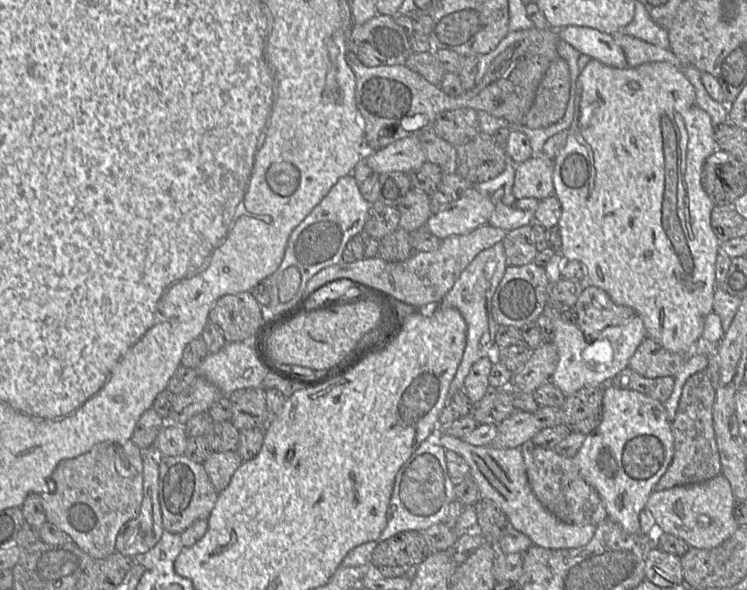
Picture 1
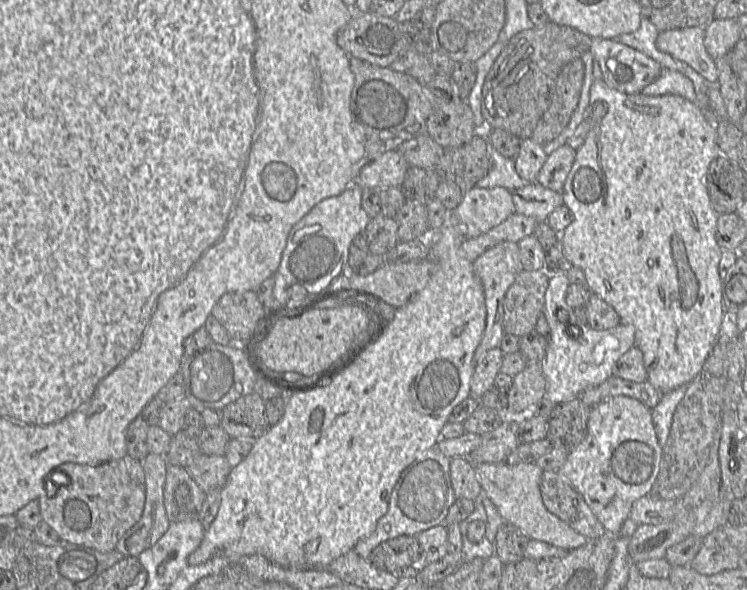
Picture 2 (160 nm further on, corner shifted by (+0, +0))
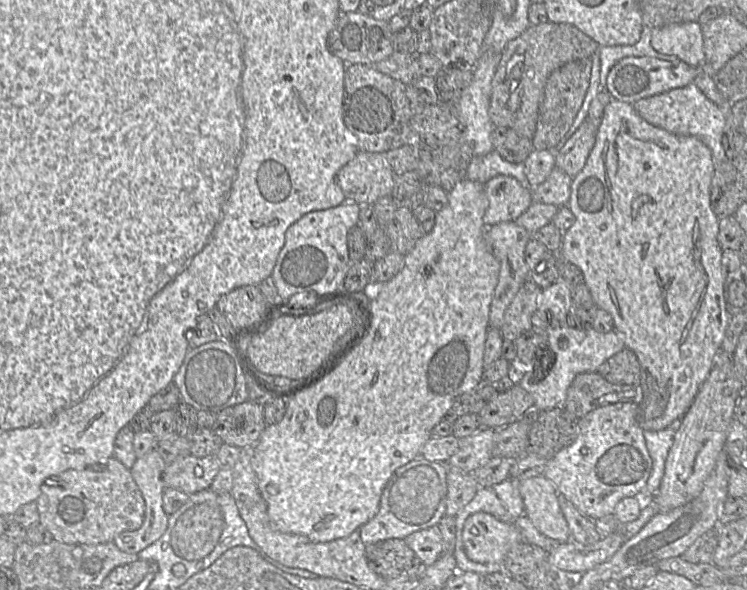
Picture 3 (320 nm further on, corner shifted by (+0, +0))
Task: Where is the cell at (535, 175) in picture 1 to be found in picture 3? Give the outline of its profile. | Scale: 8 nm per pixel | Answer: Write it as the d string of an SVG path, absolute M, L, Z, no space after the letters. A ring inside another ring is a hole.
M585 120L562 147L555 152L555 166L574 178L583 169L595 145L599 127Z

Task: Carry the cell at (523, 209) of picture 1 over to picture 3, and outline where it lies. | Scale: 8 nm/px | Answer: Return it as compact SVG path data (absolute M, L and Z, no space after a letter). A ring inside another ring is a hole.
M556 166L540 185L530 188L534 202L552 204L558 207L567 205L571 194L572 178Z

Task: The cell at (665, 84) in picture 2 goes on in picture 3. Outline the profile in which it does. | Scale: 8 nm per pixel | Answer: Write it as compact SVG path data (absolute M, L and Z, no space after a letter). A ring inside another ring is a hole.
M694 84L643 98L633 104L637 114L648 123L680 136L694 136L711 150L715 163L725 161L722 137L728 128L728 108L723 110L709 100Z

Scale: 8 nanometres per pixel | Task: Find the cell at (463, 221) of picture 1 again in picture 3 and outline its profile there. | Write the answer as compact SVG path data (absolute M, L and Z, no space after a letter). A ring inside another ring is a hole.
M498 175L484 184L489 201L483 216L486 227L515 221L534 202L532 189L524 187L511 176Z

